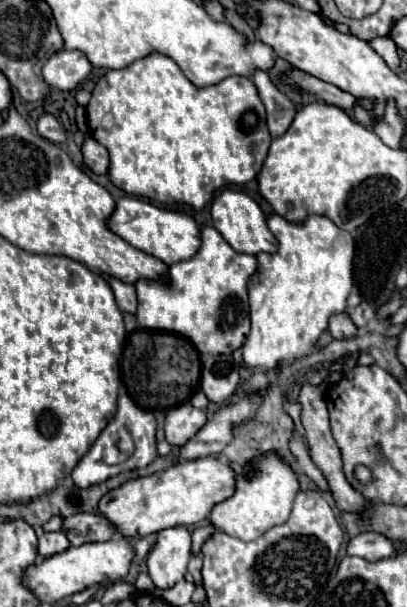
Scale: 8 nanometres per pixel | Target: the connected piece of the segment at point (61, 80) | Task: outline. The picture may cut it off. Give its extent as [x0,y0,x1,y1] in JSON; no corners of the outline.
[43,51,93,91]

